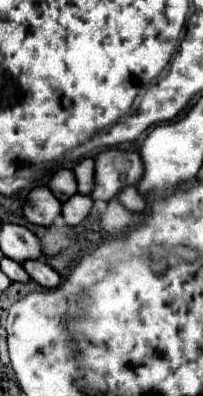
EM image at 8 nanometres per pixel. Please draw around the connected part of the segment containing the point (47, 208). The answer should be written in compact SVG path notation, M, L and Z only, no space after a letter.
M37 186L29 192L27 204L23 206L23 214L31 224L51 226L55 218L61 214L61 202L53 196L53 192L45 186Z

